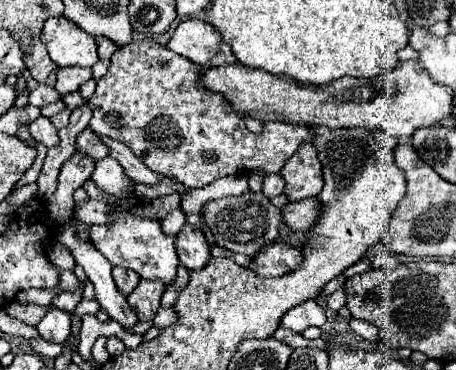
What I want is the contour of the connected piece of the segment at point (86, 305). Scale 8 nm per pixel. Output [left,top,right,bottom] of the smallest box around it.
[73,298,100,318]

